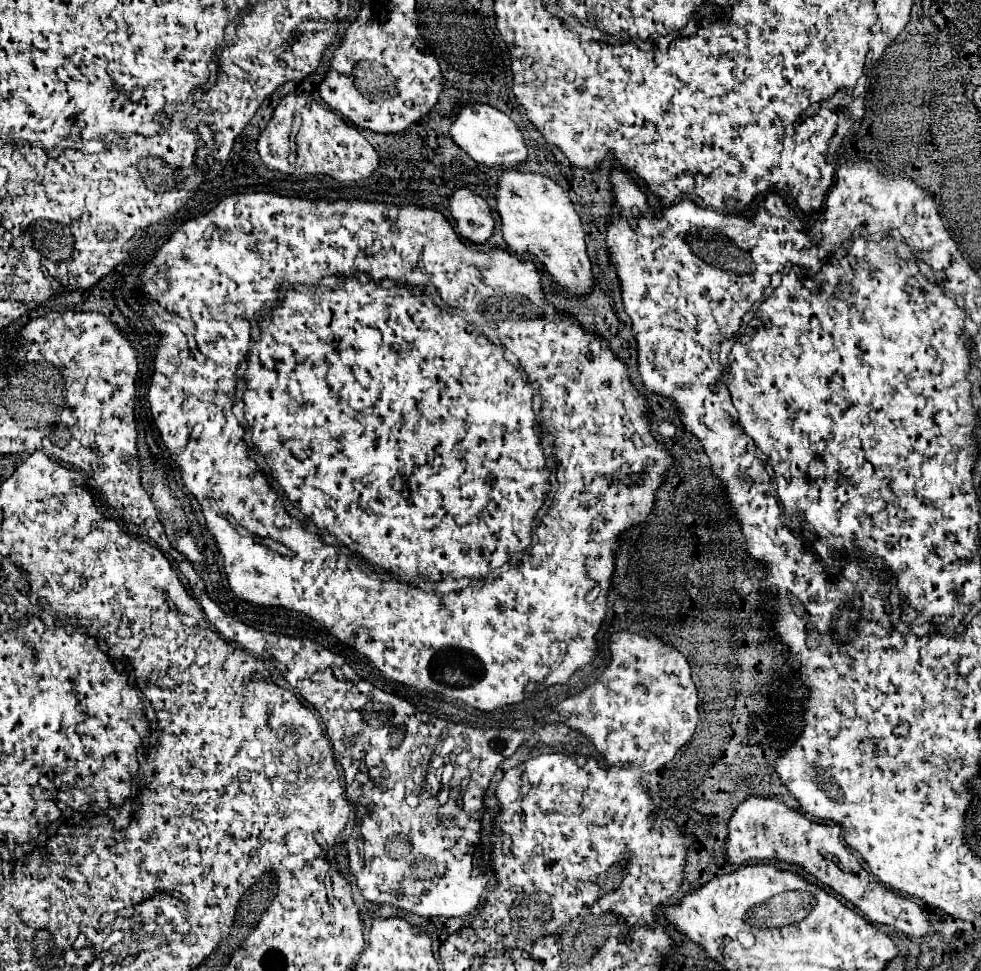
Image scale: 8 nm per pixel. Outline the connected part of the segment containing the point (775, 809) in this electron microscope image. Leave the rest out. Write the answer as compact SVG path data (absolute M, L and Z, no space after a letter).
M749 798L737 806L729 820L727 860L733 864L745 864L749 860L783 860L797 864L855 904L871 922L893 926L915 938L935 934L927 910L923 910L915 900L907 900L891 888L885 888L867 870L863 870L857 856L843 846L839 834L841 828L837 824L813 822L801 812L771 798Z

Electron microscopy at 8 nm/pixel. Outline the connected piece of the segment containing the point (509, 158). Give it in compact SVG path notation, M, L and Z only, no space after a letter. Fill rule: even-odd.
M471 104L461 108L453 126L451 126L453 140L479 164L483 166L501 166L501 168L517 168L527 162L529 148L523 140L519 126L501 110L487 106L487 104Z

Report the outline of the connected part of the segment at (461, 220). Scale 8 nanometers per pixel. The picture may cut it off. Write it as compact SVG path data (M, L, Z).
M457 190L449 200L449 210L457 222L457 232L465 240L485 244L493 236L493 212L487 202L471 190Z

